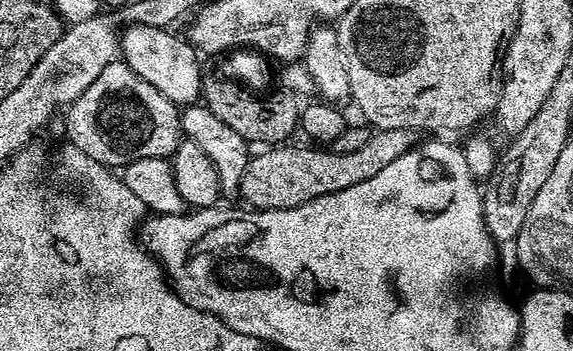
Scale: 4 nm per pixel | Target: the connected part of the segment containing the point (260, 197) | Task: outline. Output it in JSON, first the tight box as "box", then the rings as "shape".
{"box":[239,129,417,210],"shape":[[[381,129],[372,132],[369,143],[357,151],[344,153],[336,153],[331,147],[308,147],[306,144],[292,143],[264,148],[256,157],[254,154],[248,160],[239,197],[247,200],[246,204],[252,210],[301,207],[301,203],[309,203],[309,199],[333,195],[333,191],[345,191],[345,187],[354,187],[357,183],[365,183],[365,179],[373,179],[373,175],[389,167],[389,163],[401,159],[401,155],[414,149],[417,144],[415,137],[417,133],[414,129]]]}

